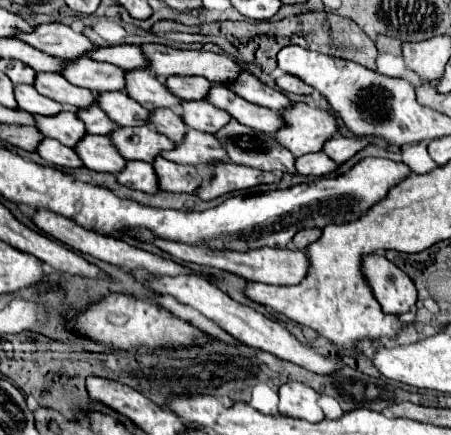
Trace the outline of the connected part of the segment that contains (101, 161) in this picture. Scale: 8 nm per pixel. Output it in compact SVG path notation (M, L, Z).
M86 135L86 139L82 139L82 143L78 143L74 151L82 159L84 167L92 171L118 173L126 165L126 159L118 155L106 135Z

